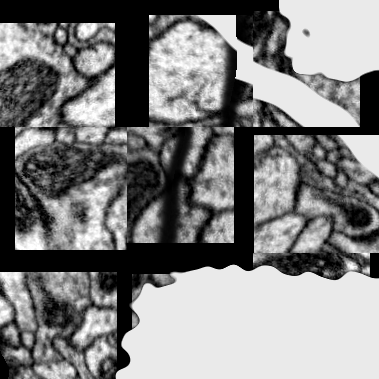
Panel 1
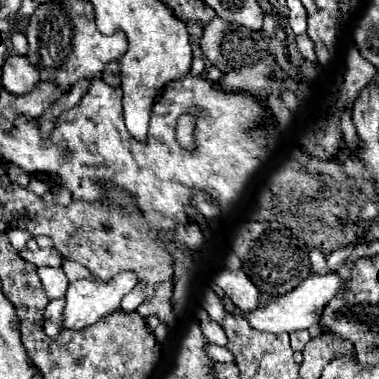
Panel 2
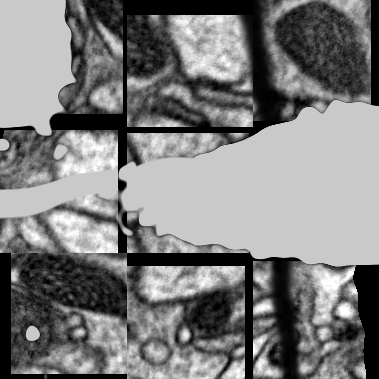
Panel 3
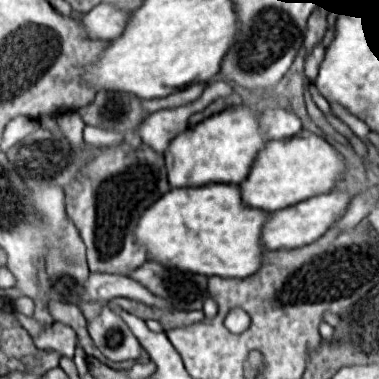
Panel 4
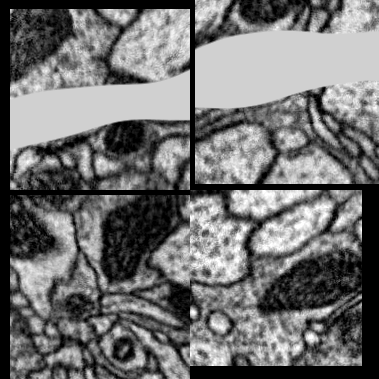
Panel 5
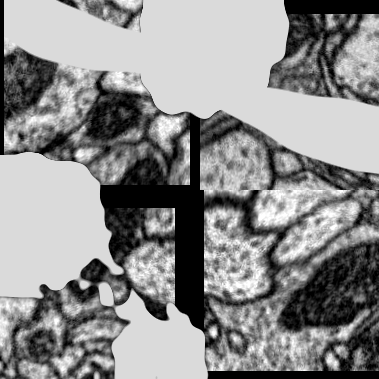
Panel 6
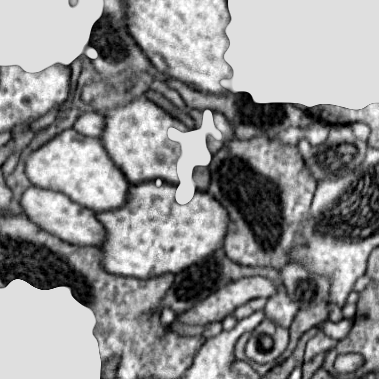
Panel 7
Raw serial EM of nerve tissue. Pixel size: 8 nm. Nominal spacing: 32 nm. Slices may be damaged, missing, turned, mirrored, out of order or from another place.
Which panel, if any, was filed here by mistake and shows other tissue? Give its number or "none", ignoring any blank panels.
2

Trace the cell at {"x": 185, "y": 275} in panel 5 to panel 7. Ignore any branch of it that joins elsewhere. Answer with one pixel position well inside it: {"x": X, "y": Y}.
{"x": 165, "y": 229}

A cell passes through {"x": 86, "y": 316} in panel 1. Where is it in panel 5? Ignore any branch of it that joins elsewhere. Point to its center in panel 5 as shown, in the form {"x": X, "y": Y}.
{"x": 114, "y": 303}

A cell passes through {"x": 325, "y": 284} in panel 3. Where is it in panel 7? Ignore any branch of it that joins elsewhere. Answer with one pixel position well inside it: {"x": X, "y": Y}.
{"x": 350, "y": 215}

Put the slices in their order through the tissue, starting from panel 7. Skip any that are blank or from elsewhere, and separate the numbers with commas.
7, 6, 5, 4, 3, 1

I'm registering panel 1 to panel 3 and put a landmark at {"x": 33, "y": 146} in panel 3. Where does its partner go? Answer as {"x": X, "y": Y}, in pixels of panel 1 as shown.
{"x": 322, "y": 169}

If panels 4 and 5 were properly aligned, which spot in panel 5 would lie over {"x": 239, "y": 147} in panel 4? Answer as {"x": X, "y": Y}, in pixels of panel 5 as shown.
{"x": 245, "y": 161}

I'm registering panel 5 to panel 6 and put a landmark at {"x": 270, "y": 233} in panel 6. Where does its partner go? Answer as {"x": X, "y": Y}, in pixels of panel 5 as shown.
{"x": 252, "y": 221}

